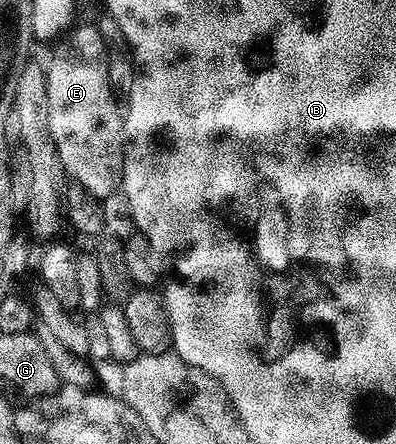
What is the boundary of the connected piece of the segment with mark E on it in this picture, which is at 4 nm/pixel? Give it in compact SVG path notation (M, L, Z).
M97 26L77 27L58 43L63 42L44 68L48 129L52 129L52 141L56 141L56 153L63 171L73 182L102 200L122 186L126 156L124 111L108 77L110 56L104 37Z

